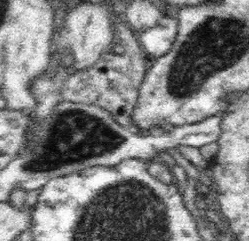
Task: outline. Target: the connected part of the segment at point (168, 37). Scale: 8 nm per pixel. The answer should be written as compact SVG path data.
M162 16L154 26L136 33L136 38L146 54L158 58L171 49L176 35L177 17Z

